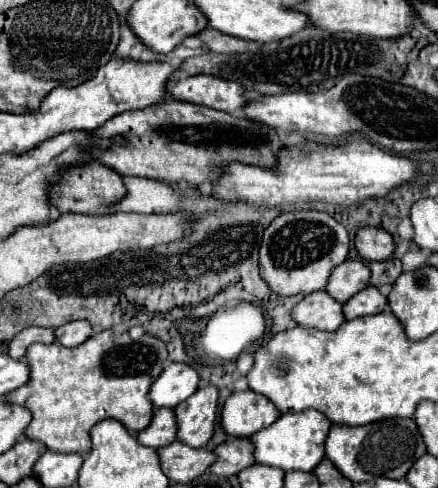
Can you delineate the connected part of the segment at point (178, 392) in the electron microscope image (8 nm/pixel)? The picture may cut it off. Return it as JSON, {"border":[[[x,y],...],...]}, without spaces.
{"border":[[[170,363],[150,389],[154,407],[176,407],[186,401],[200,383],[200,375],[186,363]]]}

